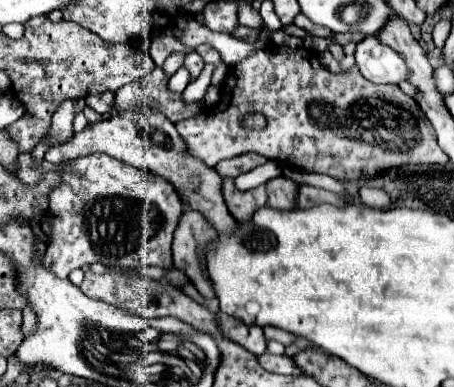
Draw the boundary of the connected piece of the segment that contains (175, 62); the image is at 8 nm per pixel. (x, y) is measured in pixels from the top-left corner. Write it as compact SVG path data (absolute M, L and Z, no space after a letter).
M178 51L178 53L172 53L170 55L170 59L164 63L164 73L170 77L172 73L176 73L180 67L182 67L182 63L184 63L184 57L186 57L186 53L184 51Z

